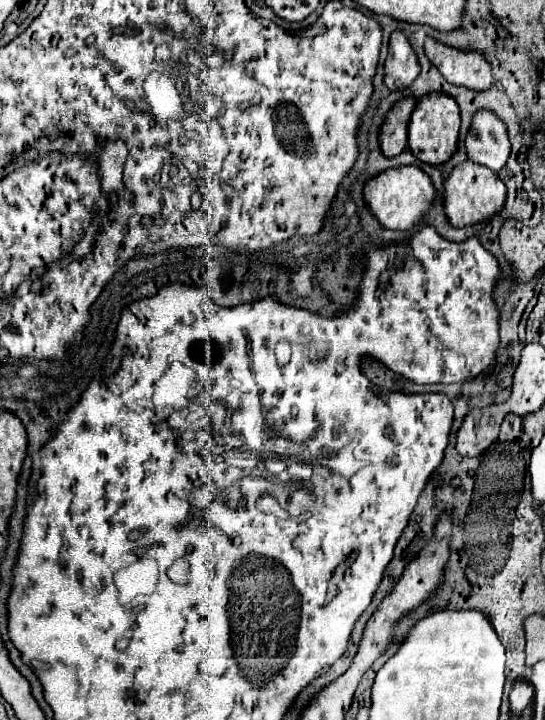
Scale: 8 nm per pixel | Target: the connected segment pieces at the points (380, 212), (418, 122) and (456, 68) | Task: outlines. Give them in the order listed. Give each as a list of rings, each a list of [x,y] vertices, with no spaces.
[[[415,165],[387,169],[365,185],[365,201],[369,203],[371,211],[377,215],[377,219],[387,229],[409,231],[417,221],[423,219],[423,215],[429,211],[433,199],[435,199],[435,187],[433,187],[429,175],[423,173]]]
[[[429,93],[421,97],[417,101],[417,109],[413,111],[411,123],[409,123],[411,153],[423,163],[439,167],[447,163],[457,151],[457,137],[459,137],[459,107],[453,101],[453,97],[443,95],[443,93]]]
[[[427,37],[425,55],[453,85],[469,87],[469,91],[487,91],[493,83],[491,67],[477,51],[461,51]]]

